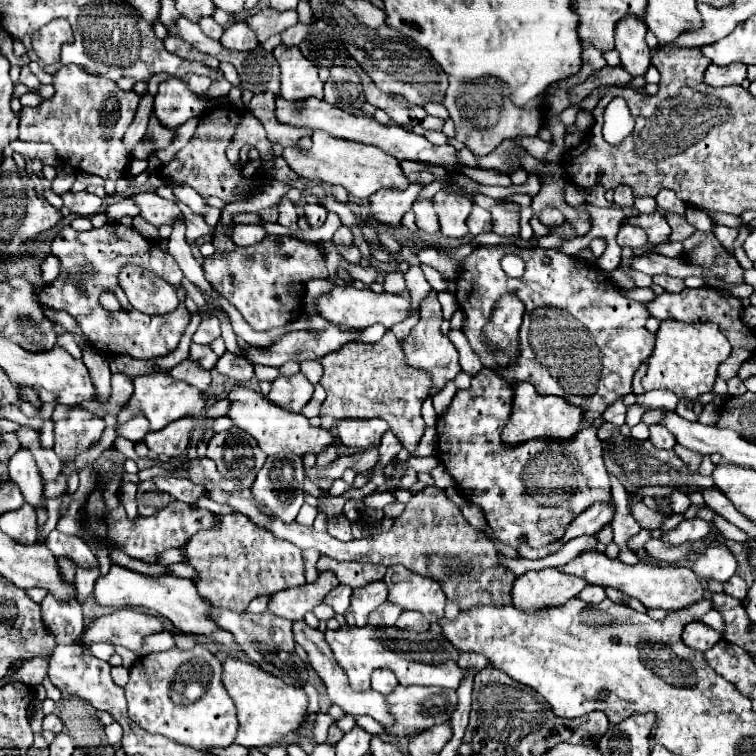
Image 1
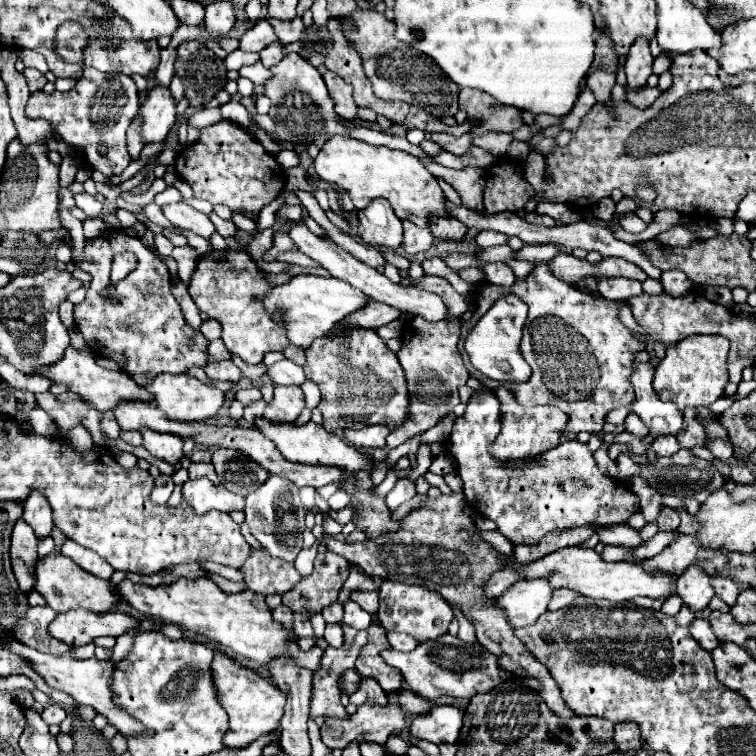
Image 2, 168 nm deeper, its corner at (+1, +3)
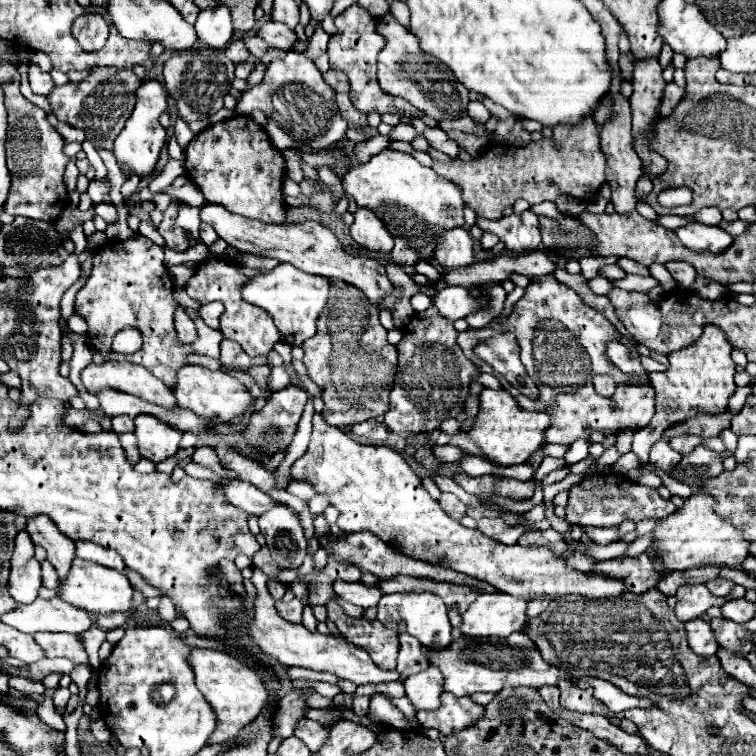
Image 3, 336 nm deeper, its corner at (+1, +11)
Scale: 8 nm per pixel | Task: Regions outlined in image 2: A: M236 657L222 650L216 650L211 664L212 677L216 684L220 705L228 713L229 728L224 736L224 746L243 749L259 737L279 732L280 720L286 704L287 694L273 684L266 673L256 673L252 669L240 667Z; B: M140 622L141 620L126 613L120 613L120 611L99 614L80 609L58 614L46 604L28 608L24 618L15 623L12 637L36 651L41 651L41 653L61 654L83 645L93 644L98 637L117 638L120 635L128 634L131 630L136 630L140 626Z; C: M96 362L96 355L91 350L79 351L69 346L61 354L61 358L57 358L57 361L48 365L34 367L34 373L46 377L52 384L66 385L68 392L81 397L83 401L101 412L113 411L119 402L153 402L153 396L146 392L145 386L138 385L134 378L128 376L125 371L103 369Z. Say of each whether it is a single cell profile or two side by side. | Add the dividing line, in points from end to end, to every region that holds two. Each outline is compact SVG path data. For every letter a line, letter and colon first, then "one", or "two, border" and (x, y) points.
A: one
B: two, border (59, 614), (50, 623), (47, 630), (71, 648)
C: one

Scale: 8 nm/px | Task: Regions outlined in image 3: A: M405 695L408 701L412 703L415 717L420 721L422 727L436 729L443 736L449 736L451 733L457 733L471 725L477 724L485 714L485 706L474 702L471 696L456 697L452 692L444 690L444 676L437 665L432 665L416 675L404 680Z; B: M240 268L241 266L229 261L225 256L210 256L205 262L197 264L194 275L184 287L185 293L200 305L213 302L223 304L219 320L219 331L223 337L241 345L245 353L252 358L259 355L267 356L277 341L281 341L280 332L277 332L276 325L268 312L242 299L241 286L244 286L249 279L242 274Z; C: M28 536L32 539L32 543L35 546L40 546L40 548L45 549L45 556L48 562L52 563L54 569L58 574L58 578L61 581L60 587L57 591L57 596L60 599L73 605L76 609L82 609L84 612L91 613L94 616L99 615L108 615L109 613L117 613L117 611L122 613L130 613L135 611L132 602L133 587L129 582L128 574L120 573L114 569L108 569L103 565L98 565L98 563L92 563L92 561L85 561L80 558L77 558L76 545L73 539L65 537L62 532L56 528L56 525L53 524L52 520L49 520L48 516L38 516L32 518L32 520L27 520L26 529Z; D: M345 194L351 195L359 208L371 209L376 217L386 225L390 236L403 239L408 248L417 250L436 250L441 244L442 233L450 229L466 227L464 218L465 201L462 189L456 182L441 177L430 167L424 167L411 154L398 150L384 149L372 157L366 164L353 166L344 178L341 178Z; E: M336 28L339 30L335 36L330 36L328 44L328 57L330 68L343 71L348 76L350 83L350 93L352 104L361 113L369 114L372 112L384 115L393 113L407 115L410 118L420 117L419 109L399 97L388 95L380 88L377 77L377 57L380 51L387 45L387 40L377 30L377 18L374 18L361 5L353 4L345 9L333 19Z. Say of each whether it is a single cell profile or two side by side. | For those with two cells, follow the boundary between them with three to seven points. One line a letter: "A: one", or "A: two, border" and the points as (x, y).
A: two, border (444, 692), (440, 696), (440, 704), (437, 708), (422, 709), (417, 712)
B: one
C: two, border (76, 557), (72, 561), (66, 578), (61, 582)
D: one
E: one

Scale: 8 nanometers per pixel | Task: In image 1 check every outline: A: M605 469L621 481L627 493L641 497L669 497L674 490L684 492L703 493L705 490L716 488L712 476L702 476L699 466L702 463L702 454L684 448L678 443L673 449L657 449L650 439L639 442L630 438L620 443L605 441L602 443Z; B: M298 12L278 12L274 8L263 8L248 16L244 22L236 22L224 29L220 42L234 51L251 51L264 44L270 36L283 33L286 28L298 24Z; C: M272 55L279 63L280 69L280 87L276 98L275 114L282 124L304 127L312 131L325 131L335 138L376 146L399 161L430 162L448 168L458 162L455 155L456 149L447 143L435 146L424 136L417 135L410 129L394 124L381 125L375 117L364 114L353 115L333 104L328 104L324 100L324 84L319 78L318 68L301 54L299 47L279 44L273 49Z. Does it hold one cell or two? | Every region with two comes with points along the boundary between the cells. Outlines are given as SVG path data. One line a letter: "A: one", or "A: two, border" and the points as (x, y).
A: two, border (672, 449), (690, 468), (698, 471)
B: two, border (243, 22), (251, 28), (260, 44)
C: two, border (278, 97), (289, 102), (299, 102), (312, 97), (323, 99)

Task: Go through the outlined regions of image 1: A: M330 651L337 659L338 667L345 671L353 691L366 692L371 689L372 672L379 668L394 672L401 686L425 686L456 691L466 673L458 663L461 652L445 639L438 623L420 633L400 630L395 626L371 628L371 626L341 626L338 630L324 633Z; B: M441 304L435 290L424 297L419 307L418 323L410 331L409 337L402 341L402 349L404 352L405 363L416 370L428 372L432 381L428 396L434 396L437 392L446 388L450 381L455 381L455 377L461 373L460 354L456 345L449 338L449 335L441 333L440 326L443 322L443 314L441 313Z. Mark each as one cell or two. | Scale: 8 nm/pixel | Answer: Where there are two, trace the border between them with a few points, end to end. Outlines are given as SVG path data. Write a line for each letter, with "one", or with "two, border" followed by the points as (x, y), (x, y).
A: one
B: one

